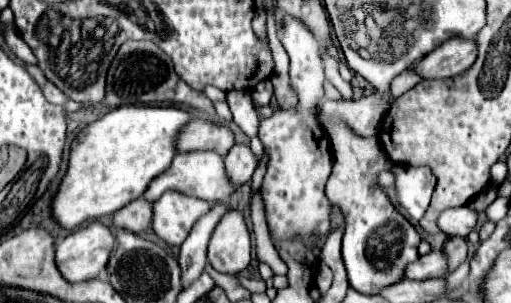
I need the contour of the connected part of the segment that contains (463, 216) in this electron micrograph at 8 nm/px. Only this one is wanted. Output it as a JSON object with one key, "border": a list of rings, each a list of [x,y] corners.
{"border":[[[467,206],[457,210],[445,210],[437,220],[440,230],[448,237],[460,236],[465,238],[477,222],[477,212],[469,210]]]}

